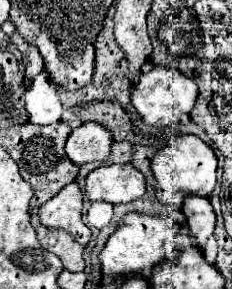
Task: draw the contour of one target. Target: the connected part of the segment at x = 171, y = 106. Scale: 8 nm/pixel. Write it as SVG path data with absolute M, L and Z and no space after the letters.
M156 65L152 71L142 73L140 81L132 87L132 105L142 115L142 119L148 125L154 127L170 127L180 121L180 115L186 115L192 111L198 97L198 87L192 79L182 75L178 69Z

